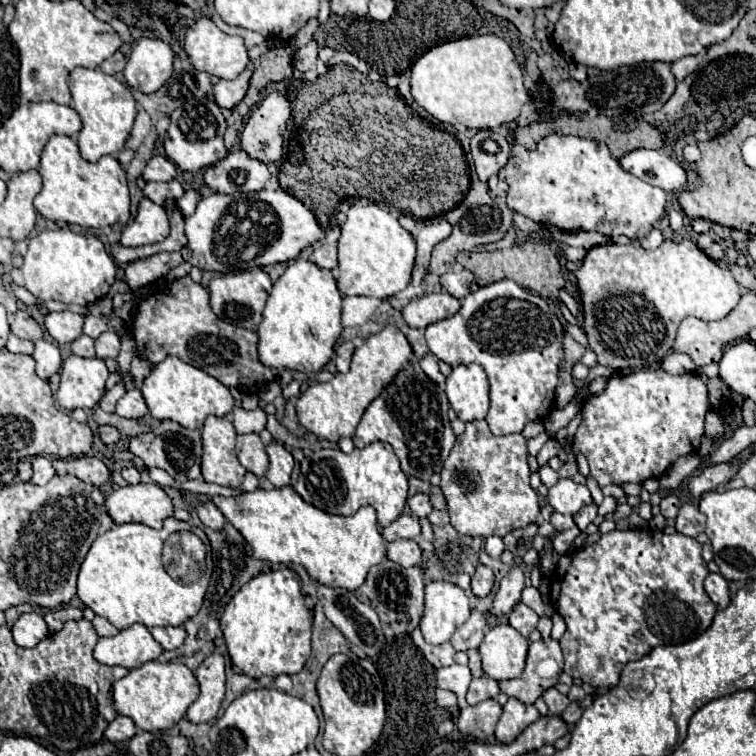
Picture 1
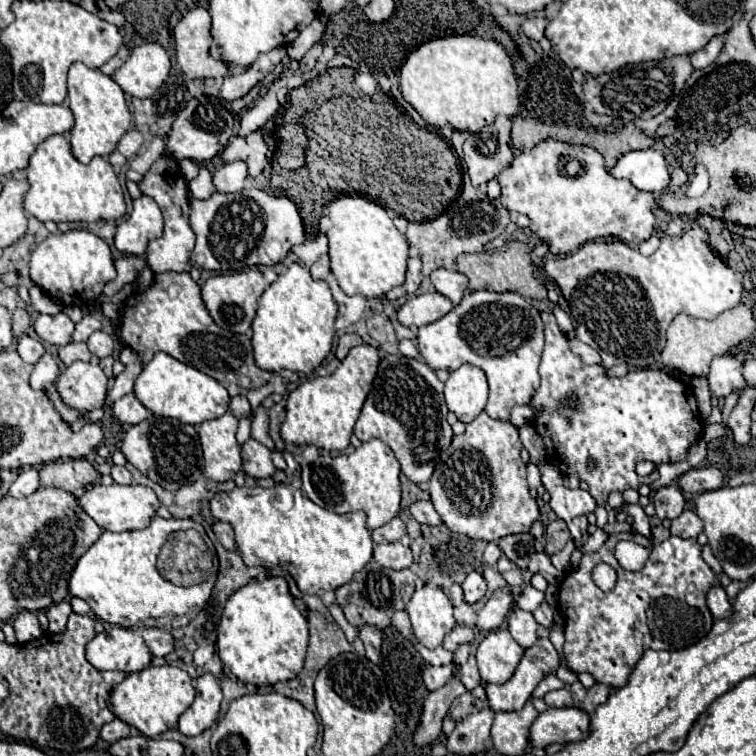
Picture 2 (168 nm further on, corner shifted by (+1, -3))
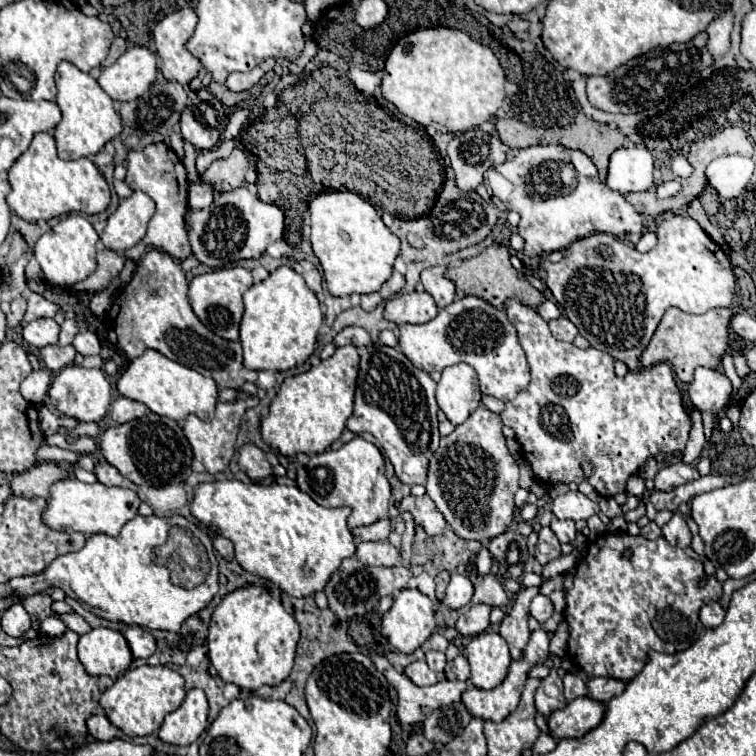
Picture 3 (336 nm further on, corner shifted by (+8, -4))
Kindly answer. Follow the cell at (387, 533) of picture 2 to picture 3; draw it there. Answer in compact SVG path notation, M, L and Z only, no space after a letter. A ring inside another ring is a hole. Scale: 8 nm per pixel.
M383 518L383 520L377 520L377 522L369 524L369 526L361 526L361 528L353 528L353 530L351 530L355 542L365 542L365 540L387 540L389 532L391 532L389 518Z

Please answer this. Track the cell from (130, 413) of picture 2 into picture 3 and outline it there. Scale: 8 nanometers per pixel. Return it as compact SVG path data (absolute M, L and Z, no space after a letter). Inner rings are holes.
M119 396L119 398L113 400L113 404L111 404L111 420L113 420L115 424L129 422L129 420L137 420L137 418L141 418L145 412L147 412L147 406L145 406L145 404L135 402L135 400L129 400L129 398L125 398L125 396Z

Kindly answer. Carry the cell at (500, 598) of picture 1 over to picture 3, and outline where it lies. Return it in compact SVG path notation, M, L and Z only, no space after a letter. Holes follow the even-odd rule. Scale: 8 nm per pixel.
M471 606L467 612L459 616L455 628L461 636L477 636L487 630L489 614L491 614L489 606Z

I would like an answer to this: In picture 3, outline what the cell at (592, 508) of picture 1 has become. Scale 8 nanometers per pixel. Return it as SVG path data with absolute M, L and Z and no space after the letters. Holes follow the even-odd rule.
M553 520L551 522L551 530L555 532L555 536L559 538L561 544L567 544L567 542L573 542L575 540L575 522L569 522L569 520Z

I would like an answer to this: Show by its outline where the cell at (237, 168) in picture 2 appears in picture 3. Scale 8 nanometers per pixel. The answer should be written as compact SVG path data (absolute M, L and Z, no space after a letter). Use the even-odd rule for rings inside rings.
M197 182L197 184L191 184L191 186L189 186L189 206L191 206L193 210L209 208L213 196L215 196L215 194L213 194L213 190L211 190L209 184Z

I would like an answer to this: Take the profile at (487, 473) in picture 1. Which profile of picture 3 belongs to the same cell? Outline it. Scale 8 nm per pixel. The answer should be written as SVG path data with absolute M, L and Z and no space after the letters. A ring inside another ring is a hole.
M479 406L449 436L441 438L429 462L427 494L441 514L445 514L447 524L465 540L491 540L513 524L513 496L519 490L519 466L507 450L501 428L499 414Z

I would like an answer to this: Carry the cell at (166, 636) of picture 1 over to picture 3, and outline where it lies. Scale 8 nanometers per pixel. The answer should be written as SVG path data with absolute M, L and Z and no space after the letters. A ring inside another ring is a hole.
M127 626L123 636L131 648L133 658L149 658L155 652L155 638L141 626Z

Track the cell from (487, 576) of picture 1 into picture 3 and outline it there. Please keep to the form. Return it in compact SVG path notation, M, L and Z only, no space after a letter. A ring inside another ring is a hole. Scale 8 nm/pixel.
M453 572L451 580L445 588L441 604L447 608L453 608L453 610L459 610L471 602L471 596L473 596L473 584L471 584L469 576Z

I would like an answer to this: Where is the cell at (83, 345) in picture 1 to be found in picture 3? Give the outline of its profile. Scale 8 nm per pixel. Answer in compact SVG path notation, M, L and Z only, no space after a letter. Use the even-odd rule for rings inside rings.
M45 346L41 348L41 360L45 364L47 370L51 372L59 372L61 368L73 364L73 358L75 358L75 348L73 346Z

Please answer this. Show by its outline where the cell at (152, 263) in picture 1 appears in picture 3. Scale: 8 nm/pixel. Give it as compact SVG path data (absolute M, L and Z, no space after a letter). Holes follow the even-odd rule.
M107 248L97 250L97 268L91 272L85 280L77 282L75 286L69 286L69 290L75 292L101 292L111 284L111 280L123 270L125 256Z

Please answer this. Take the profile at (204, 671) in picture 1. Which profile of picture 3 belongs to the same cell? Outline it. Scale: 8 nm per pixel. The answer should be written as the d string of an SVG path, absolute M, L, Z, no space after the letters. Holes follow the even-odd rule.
M199 688L189 690L183 704L165 716L157 738L175 746L193 744L207 728L207 712L209 706L205 692Z

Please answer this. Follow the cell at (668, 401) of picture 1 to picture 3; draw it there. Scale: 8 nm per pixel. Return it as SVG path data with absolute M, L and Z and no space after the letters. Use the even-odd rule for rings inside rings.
M507 298L505 312L509 322L517 328L517 340L529 360L531 382L515 400L505 402L505 410L499 416L505 426L515 430L515 438L521 444L523 454L535 472L535 478L545 484L581 484L587 478L581 464L591 462L593 474L591 478L587 478L591 480L591 486L601 496L615 496L619 492L625 492L627 478L637 474L637 470L649 456L685 450L691 420L683 408L681 392L675 384L675 374L669 364L661 362L641 372L629 372L625 378L617 378L613 372L611 354L597 348L581 350L575 344L555 340L549 334L547 322L533 308Z

